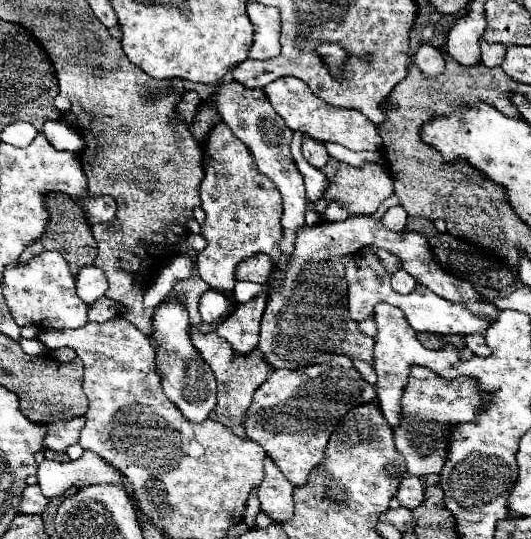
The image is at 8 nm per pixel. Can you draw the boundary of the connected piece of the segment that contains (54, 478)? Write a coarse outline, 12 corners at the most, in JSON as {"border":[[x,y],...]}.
{"border":[[85,451],[77,461],[43,459],[47,499],[69,487],[119,483],[121,473]]}

